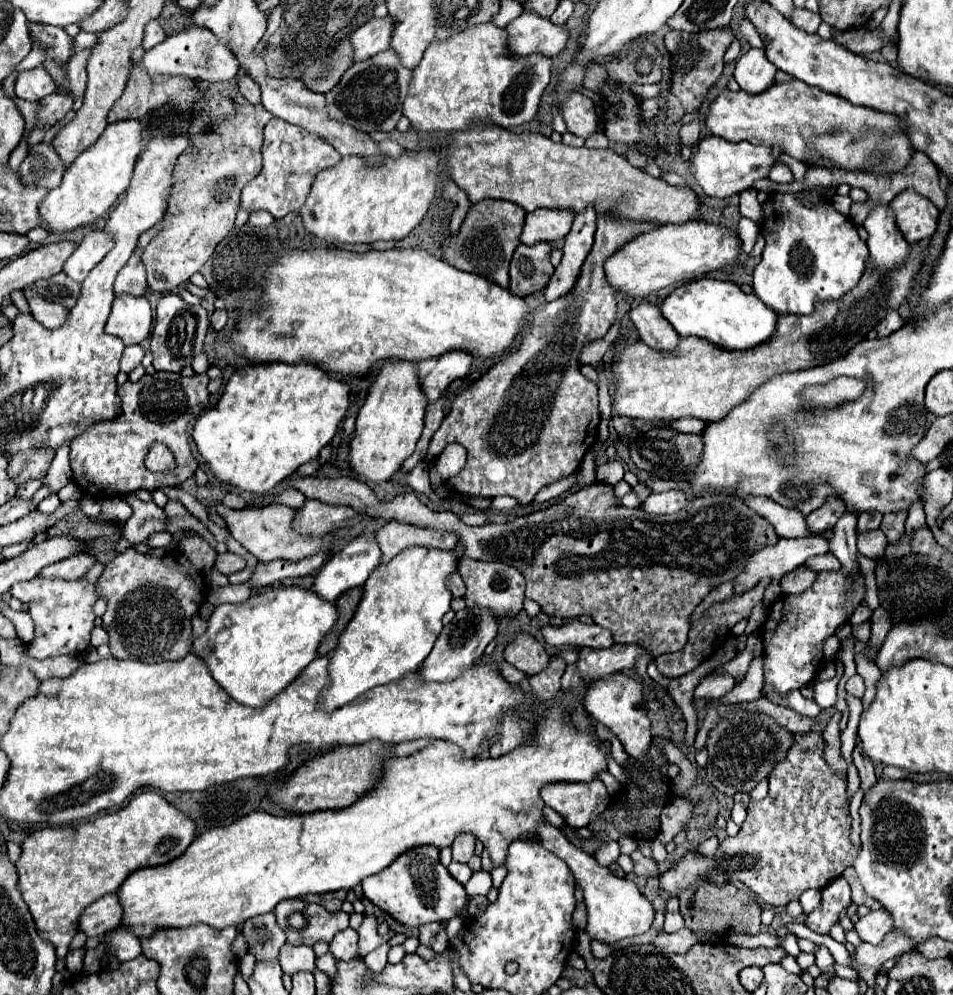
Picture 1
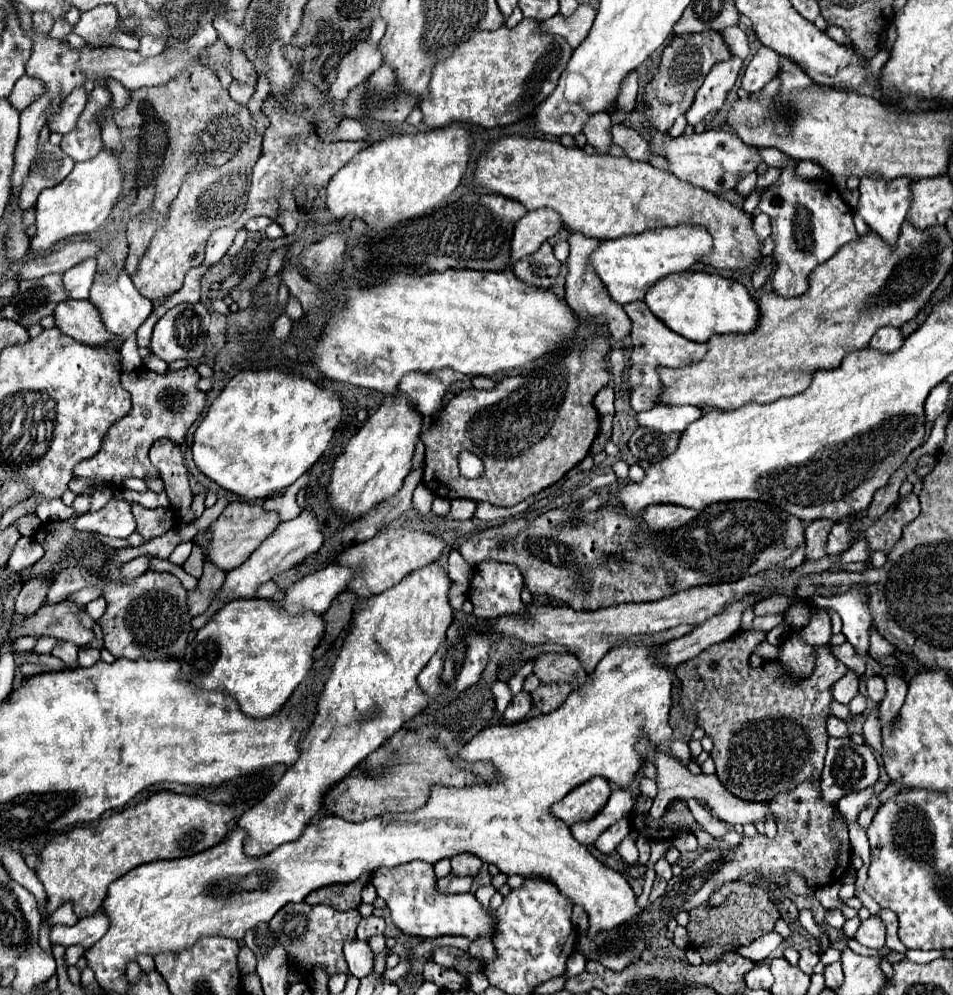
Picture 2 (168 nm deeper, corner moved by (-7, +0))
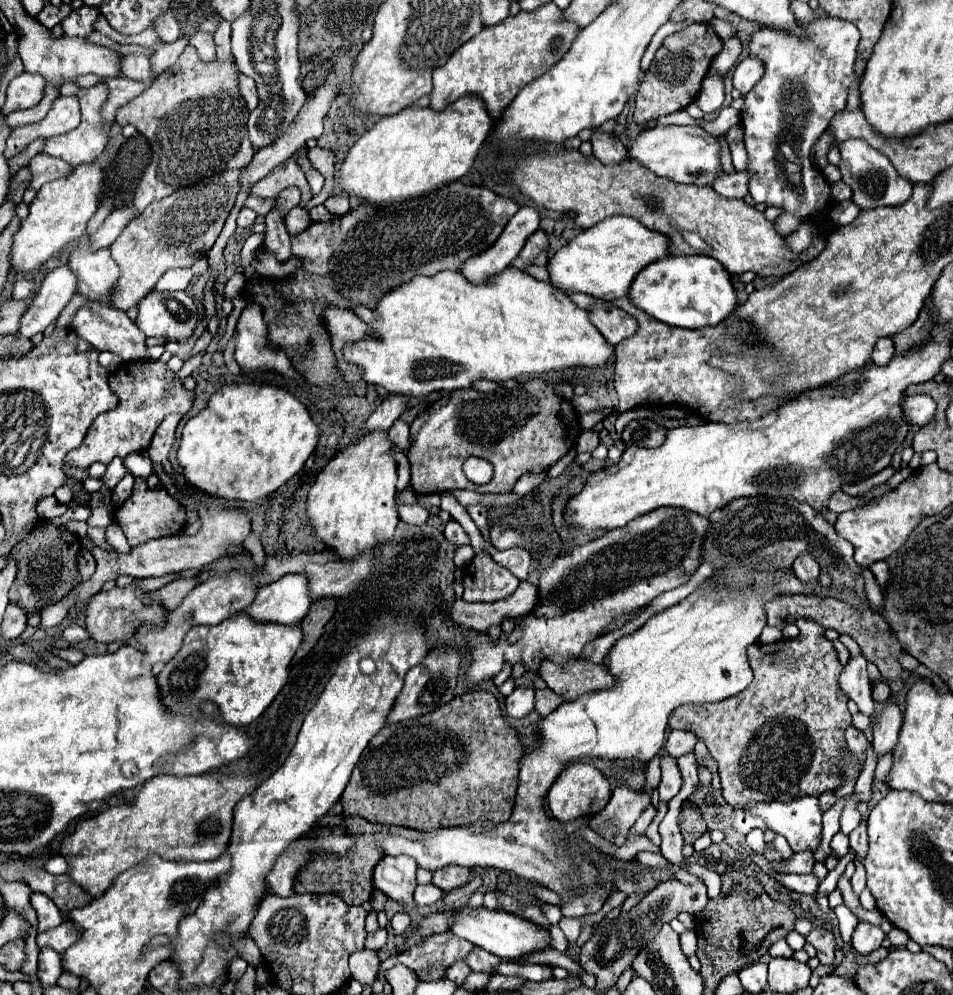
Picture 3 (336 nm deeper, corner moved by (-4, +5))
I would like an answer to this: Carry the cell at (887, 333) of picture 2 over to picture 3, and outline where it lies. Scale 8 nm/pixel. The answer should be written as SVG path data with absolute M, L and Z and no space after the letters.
M881 338L881 340L877 340L871 360L873 360L877 366L887 366L893 356L895 356L893 340L891 340L891 338Z

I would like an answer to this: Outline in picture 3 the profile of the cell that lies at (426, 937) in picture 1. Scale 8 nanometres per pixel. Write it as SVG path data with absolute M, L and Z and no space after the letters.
M477 948L477 952L473 952L473 956L469 956L469 960L465 960L469 964L471 970L475 972L485 972L485 974L495 974L497 966L501 964L501 958L485 952L483 948Z

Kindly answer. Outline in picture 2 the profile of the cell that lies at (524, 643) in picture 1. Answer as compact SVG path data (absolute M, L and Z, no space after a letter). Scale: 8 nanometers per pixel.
M542 653L534 659L534 675L542 683L564 681L572 687L580 687L586 681L586 673L580 661L572 653Z

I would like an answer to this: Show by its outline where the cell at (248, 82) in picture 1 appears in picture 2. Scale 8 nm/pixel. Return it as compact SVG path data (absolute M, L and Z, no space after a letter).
M230 49L230 51L232 51L232 65L230 65L232 77L250 85L250 87L256 87L258 75L256 75L256 69L254 69L252 61L248 61L246 55L240 53L238 49Z

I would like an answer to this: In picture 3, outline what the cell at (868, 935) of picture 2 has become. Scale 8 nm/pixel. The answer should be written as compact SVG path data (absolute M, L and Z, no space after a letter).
M859 922L859 926L855 928L855 934L853 934L853 948L859 954L869 954L869 952L881 948L883 938L885 938L885 934L883 934L883 930L879 926Z

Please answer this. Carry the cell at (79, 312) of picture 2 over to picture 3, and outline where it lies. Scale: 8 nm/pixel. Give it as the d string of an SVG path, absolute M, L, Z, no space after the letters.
M89 302L85 304L73 318L71 328L89 344L93 344L93 348L97 348L99 352L109 350L115 352L117 356L121 356L125 362L133 362L133 360L145 360L147 358L147 346L145 340L147 336L135 326L135 322L129 320L129 316L121 310L115 310L111 306L99 304L99 302Z

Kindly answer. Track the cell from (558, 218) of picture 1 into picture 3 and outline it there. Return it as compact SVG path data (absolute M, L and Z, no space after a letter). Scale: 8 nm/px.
M529 206L519 208L519 212L507 222L505 230L501 232L501 236L497 238L493 248L489 248L489 252L481 252L479 256L471 256L471 260L467 260L461 266L459 272L471 284L487 282L489 278L493 278L495 274L503 272L511 264L511 260L523 248L525 240L537 228L539 228L539 214L537 214L537 210L529 208Z

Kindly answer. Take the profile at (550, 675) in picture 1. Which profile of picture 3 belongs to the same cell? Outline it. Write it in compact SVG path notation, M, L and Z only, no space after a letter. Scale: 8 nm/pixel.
M549 688L535 692L535 712L541 714L541 716L551 714L561 702L563 702L563 700L561 700L553 690L549 690Z

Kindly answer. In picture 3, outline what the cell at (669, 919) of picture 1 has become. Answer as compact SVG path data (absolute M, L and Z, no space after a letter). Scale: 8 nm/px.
M687 930L685 934L681 934L681 948L683 948L685 956L697 954L697 936L695 936L693 930Z

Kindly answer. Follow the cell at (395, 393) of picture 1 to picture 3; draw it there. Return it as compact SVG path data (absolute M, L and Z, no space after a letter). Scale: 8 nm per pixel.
M369 436L369 440L361 440L361 444L353 444L353 448L341 450L319 474L315 484L307 496L307 516L313 526L313 536L337 554L341 560L353 560L355 556L375 550L387 540L393 538L395 526L399 522L397 514L397 462L391 452L391 442L387 436Z

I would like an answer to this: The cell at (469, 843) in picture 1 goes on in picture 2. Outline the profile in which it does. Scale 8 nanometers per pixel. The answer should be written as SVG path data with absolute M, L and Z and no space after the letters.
M460 853L452 857L452 873L456 875L478 875L480 867L482 867L482 861L476 855Z

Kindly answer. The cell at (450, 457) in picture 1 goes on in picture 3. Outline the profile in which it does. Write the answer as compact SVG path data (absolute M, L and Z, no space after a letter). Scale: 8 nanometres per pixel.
M471 458L463 464L463 472L465 476L471 480L471 482L477 482L477 484L487 484L493 476L493 466L487 462L487 460L477 460L477 458Z

